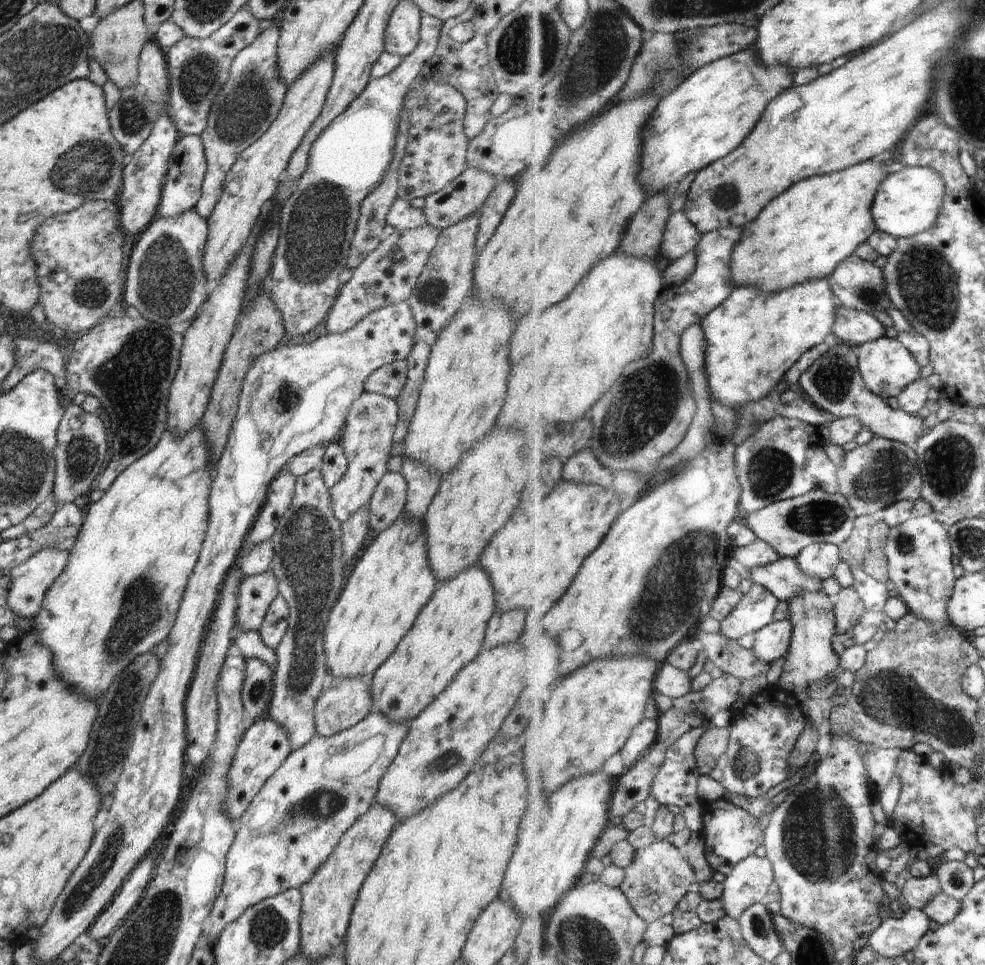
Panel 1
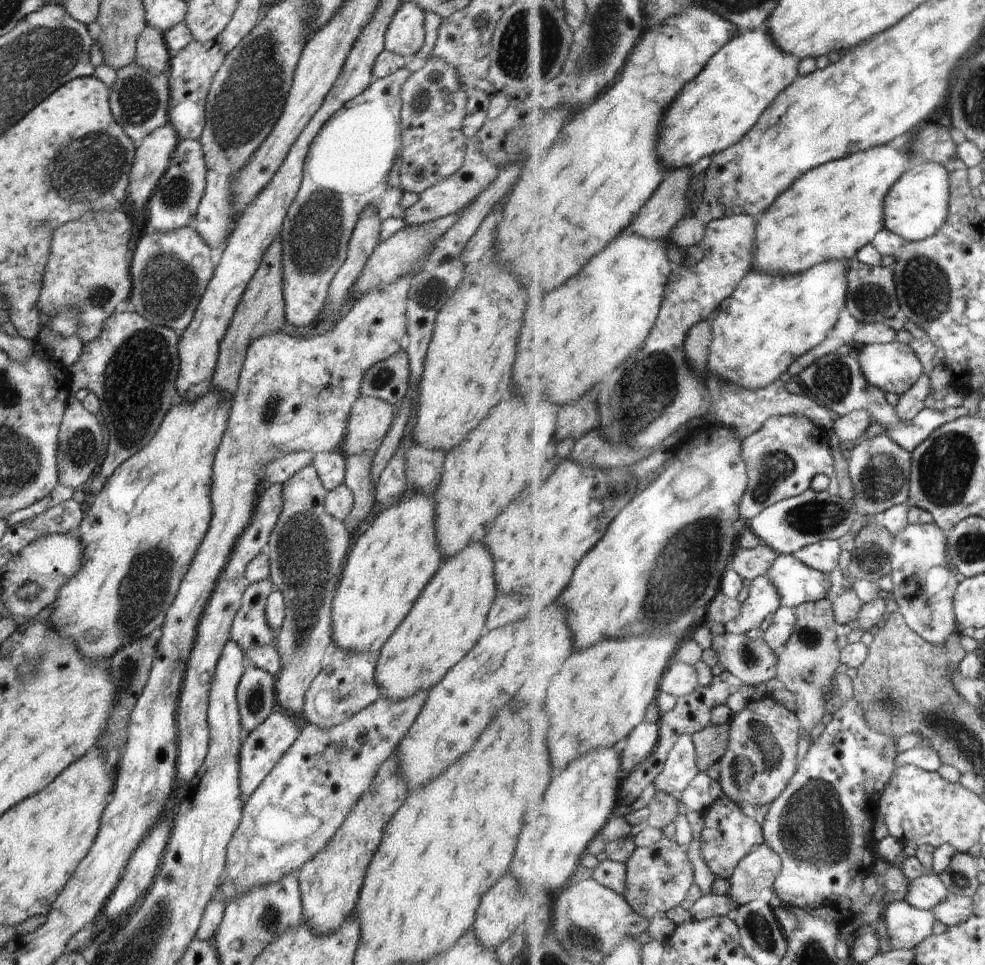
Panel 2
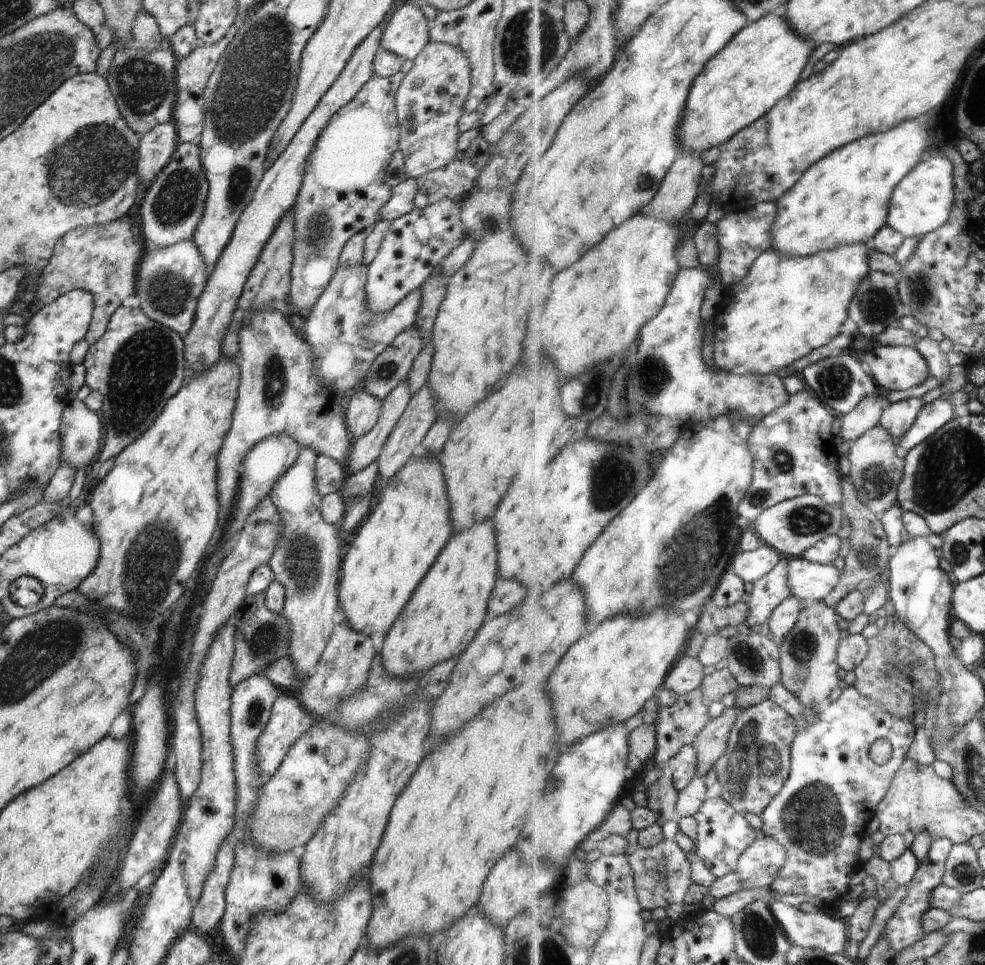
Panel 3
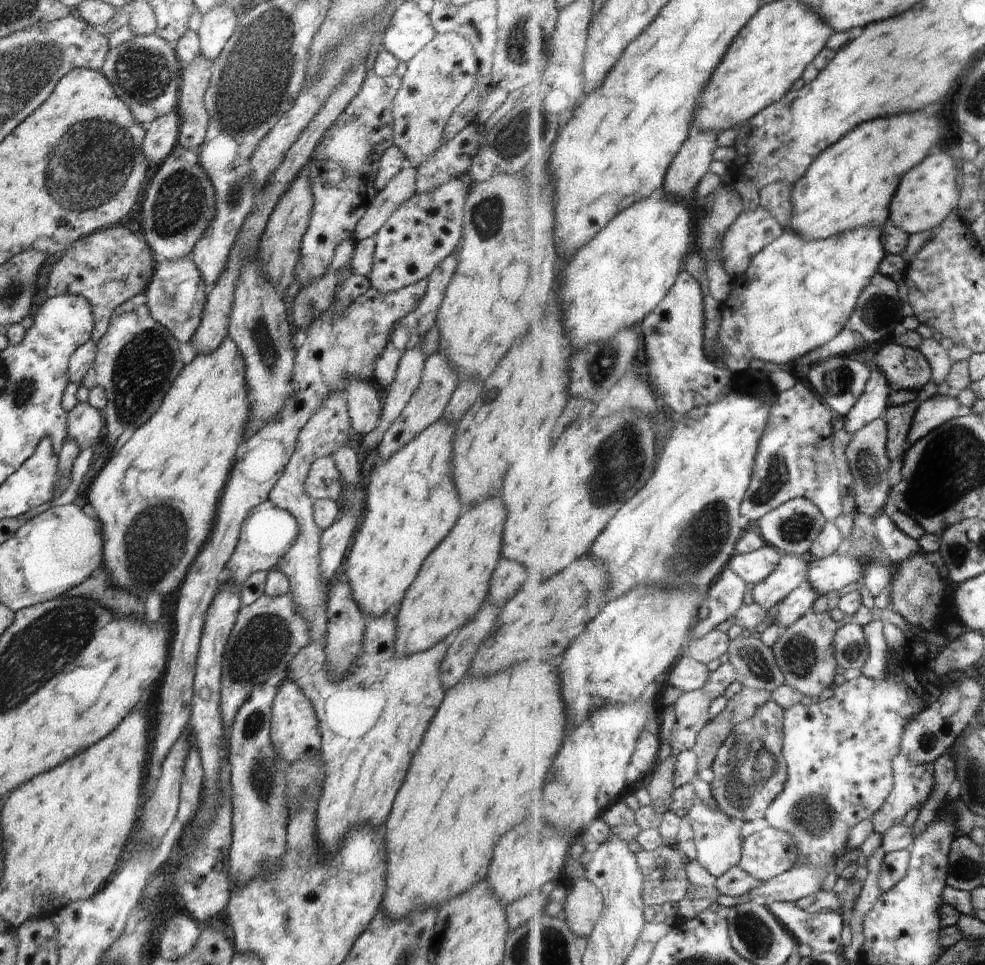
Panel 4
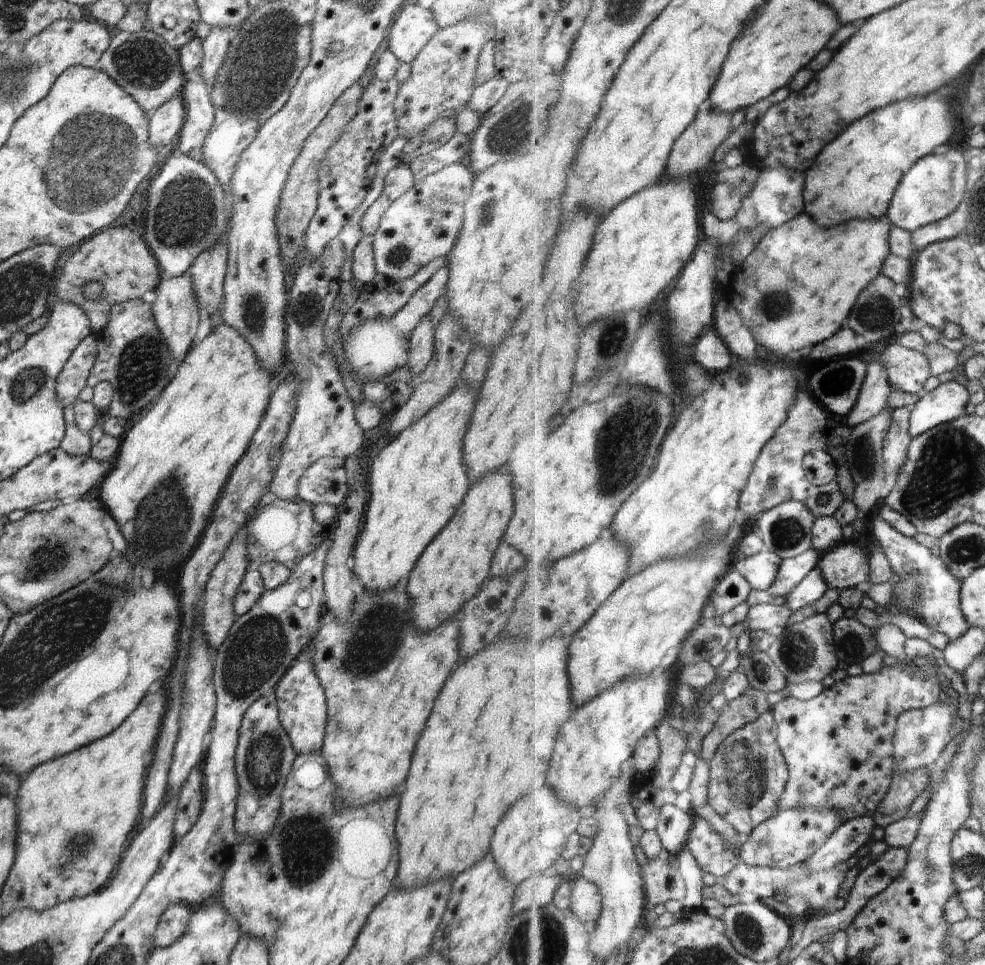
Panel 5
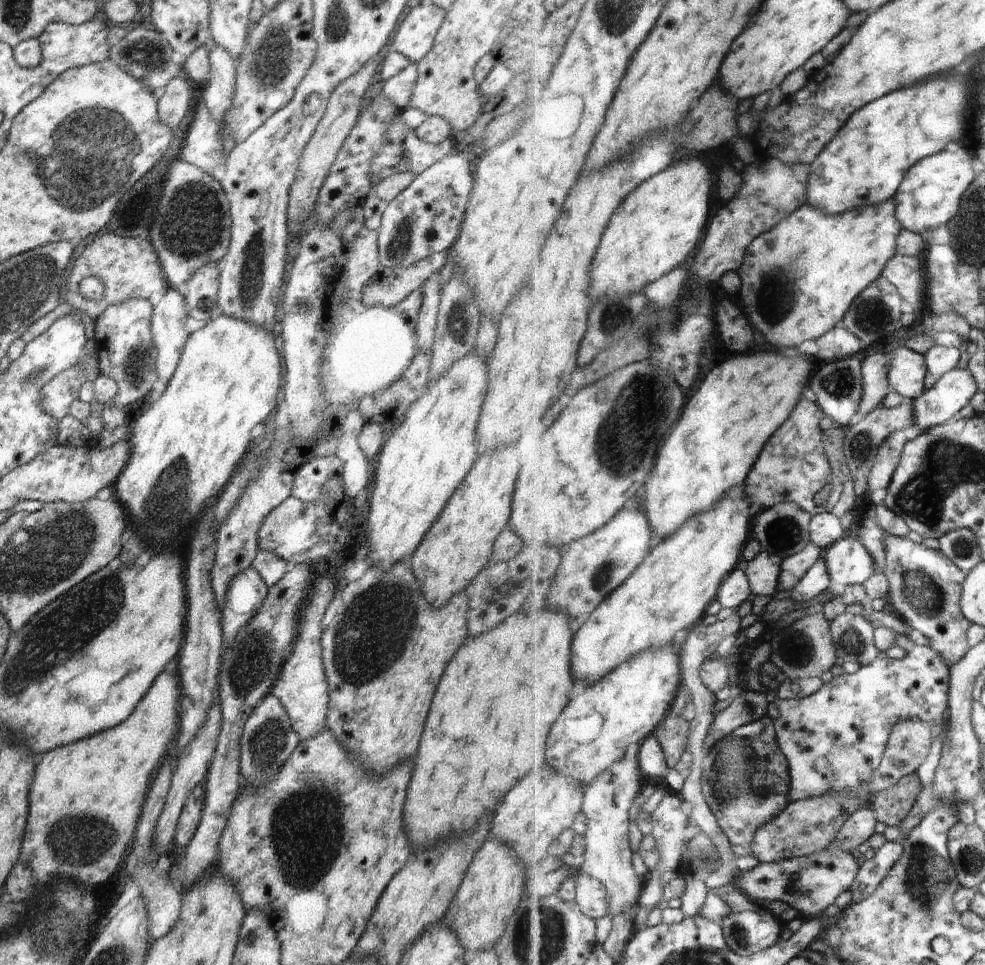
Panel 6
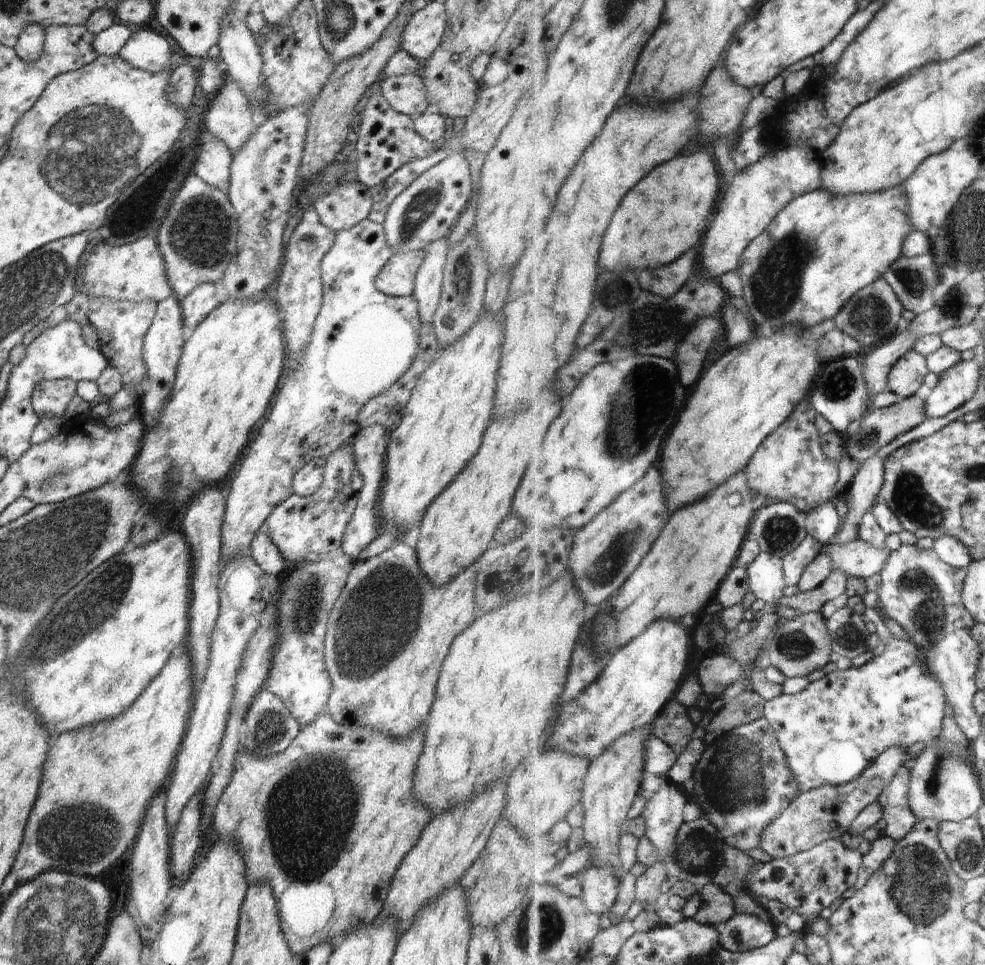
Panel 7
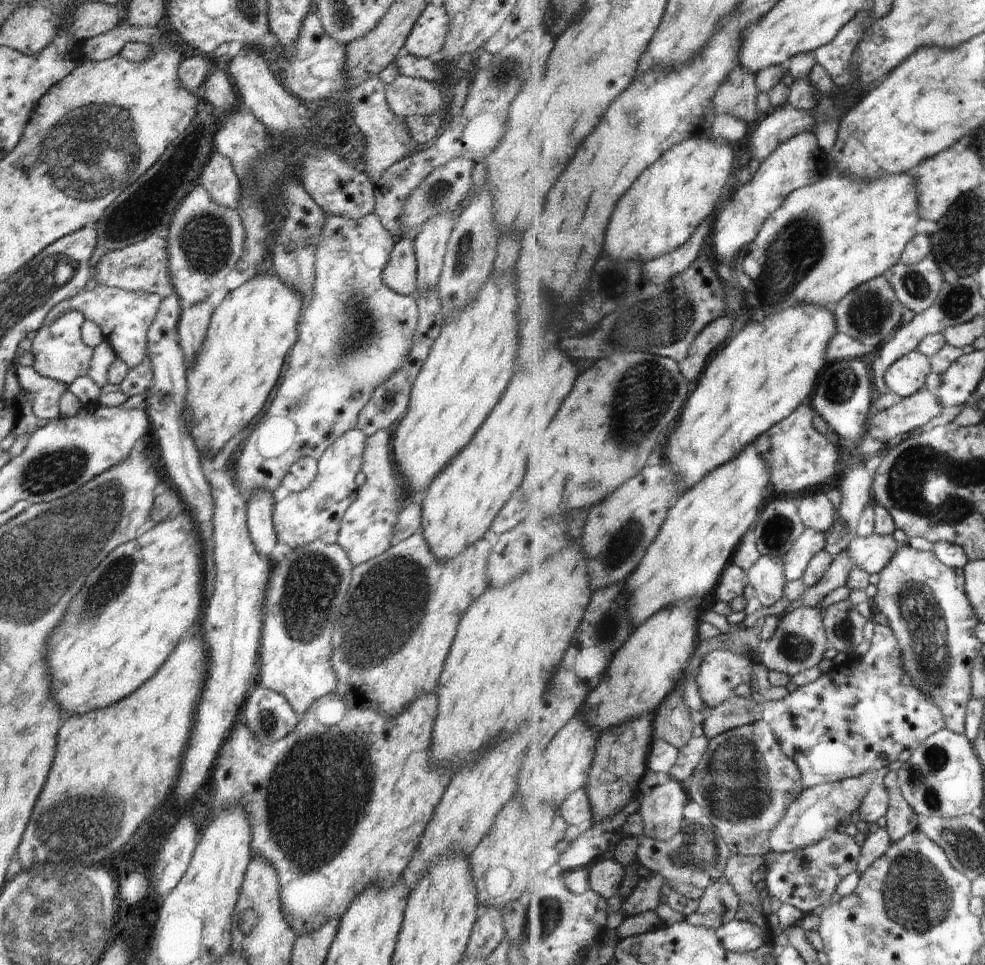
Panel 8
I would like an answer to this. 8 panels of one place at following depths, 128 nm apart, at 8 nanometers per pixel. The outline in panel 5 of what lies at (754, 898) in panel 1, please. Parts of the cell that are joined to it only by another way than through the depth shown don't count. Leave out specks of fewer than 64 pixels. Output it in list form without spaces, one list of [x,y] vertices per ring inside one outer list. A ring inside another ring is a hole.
[[[798,808],[778,812],[772,820],[768,820],[768,824],[762,824],[751,832],[738,853],[748,866],[786,868],[790,864],[810,860],[814,852],[818,852],[818,848],[824,846],[841,825],[840,818],[834,812],[828,812],[828,808]]]

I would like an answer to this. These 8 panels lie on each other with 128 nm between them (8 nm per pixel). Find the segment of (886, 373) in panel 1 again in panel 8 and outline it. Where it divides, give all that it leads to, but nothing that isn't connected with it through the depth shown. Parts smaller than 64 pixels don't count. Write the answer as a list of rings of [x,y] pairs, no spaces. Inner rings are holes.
[[[912,351],[890,367],[886,380],[894,393],[912,396],[926,387],[928,376],[935,372],[932,361],[923,352]]]

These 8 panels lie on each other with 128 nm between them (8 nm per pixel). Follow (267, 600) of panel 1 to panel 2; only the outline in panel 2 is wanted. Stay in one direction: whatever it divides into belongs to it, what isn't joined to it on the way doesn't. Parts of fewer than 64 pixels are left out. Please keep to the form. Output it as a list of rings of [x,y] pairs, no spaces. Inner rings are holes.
[[[267,579],[249,584],[241,601],[241,608],[234,616],[229,638],[236,642],[242,653],[257,647],[274,646],[278,630],[268,625],[265,605],[272,593],[273,583]]]

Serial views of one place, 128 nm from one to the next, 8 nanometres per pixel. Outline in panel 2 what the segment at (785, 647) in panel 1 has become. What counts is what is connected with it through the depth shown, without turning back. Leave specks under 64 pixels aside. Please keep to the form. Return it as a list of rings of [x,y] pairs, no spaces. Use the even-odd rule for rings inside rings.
[[[784,605],[775,613],[771,627],[765,632],[765,640],[772,650],[781,653],[794,635],[798,624],[797,610]]]

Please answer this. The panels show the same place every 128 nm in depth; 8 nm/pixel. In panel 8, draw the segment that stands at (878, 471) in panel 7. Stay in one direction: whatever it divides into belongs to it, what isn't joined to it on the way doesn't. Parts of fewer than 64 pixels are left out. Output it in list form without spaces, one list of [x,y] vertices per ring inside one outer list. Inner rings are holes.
[[[858,466],[844,480],[844,500],[837,510],[835,527],[827,536],[825,548],[835,557],[842,554],[859,536],[859,526],[866,508],[874,504],[874,476],[866,466]]]

